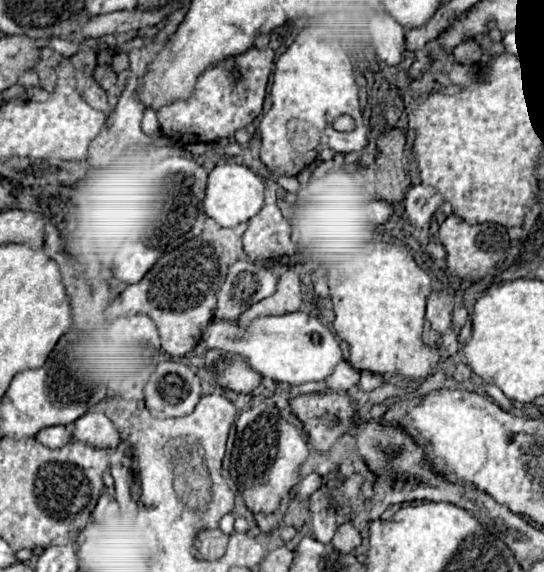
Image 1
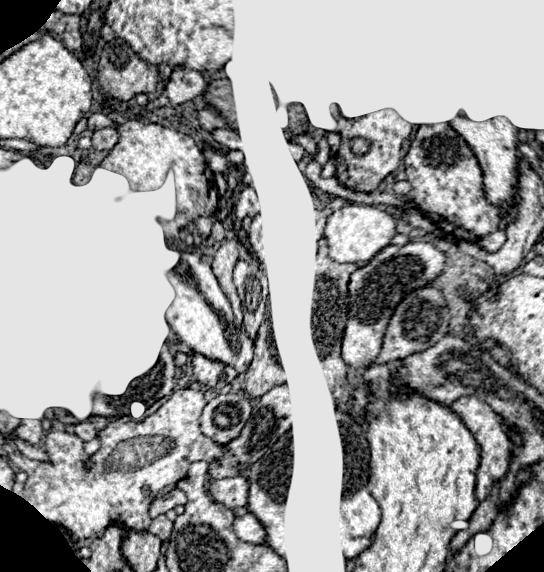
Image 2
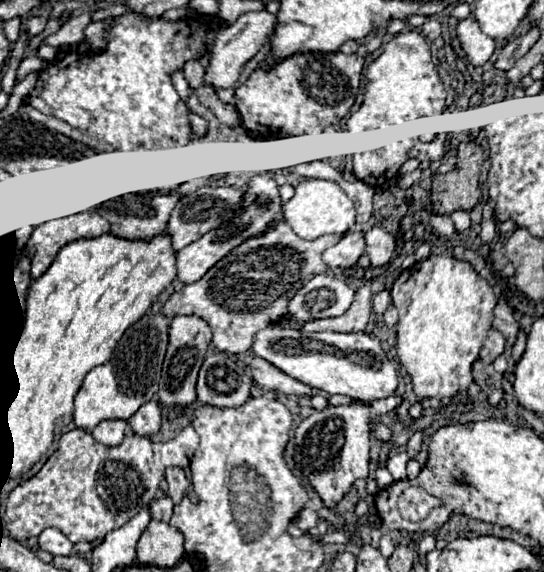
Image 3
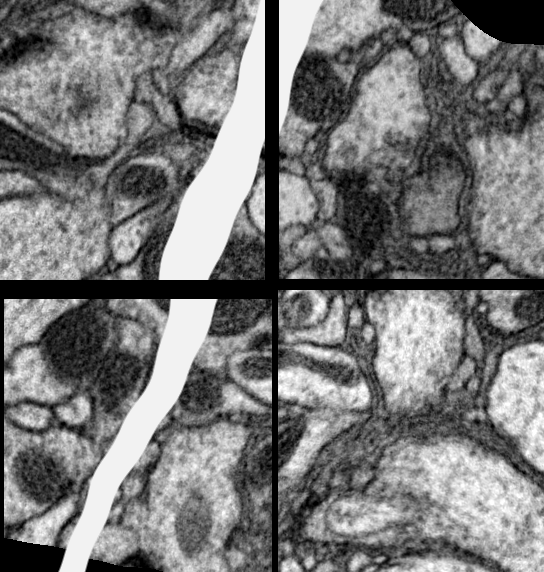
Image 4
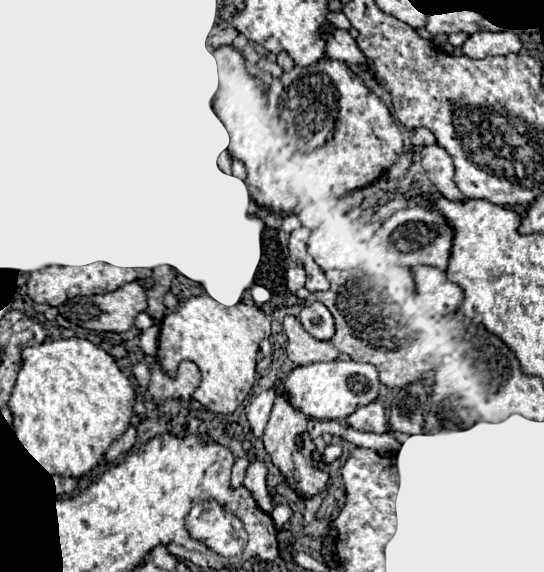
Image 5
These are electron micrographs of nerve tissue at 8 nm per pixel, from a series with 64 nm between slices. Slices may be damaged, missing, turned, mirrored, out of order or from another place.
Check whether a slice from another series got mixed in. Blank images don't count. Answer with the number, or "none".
none

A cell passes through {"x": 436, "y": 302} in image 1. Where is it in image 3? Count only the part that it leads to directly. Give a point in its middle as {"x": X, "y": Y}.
{"x": 493, "y": 345}

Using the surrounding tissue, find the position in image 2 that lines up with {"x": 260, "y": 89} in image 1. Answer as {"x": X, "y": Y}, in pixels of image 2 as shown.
{"x": 418, "y": 143}

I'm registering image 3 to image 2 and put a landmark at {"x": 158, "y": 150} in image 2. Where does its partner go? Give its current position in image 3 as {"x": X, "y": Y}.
{"x": 456, "y": 298}

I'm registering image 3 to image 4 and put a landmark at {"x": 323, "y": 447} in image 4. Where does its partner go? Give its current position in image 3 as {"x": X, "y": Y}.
{"x": 371, "y": 434}

